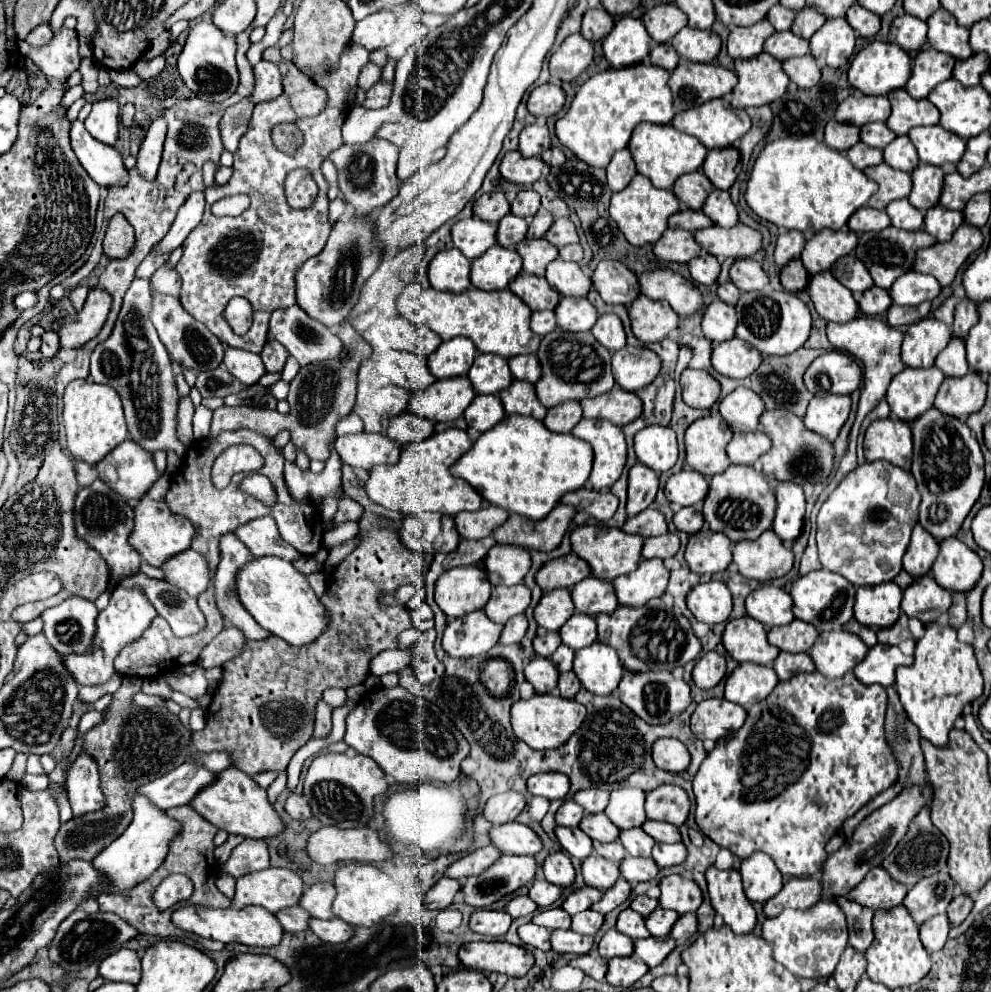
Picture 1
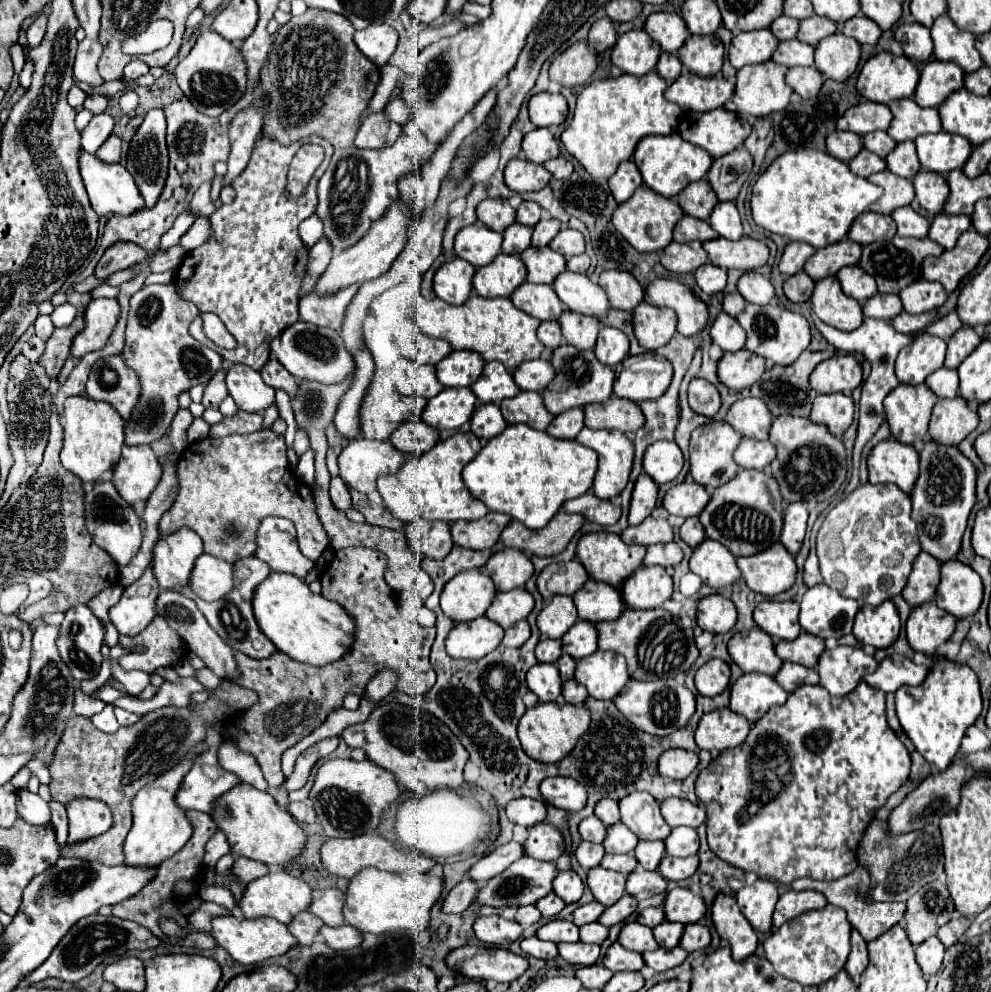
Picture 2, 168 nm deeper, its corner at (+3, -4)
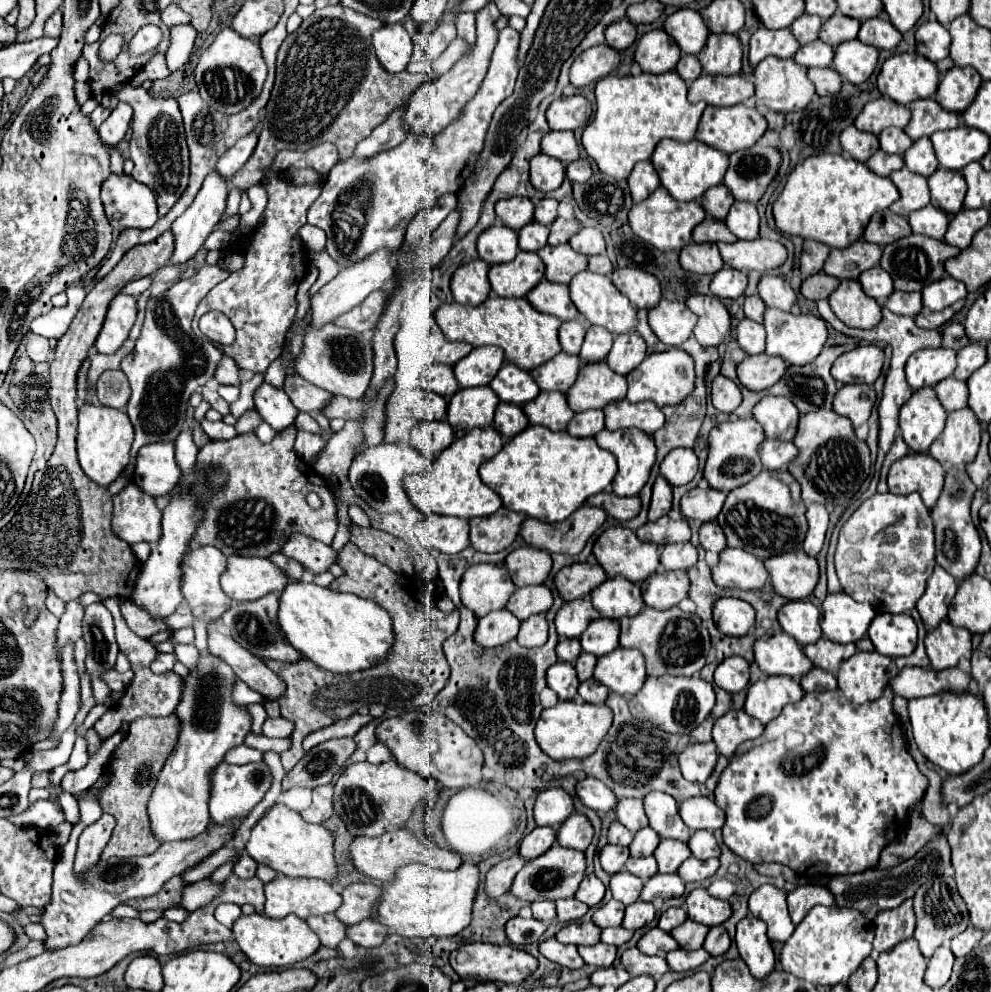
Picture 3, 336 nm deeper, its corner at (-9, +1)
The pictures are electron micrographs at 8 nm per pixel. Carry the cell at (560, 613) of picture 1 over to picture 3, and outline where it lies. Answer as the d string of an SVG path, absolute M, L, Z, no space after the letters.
M589 598L565 602L555 616L557 634L561 638L579 638L591 620L599 620L601 614L593 608Z

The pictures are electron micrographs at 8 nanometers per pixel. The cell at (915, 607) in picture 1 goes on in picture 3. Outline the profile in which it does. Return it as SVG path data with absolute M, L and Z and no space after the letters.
M945 620L927 634L925 648L933 670L955 668L961 658L971 658L971 634L965 628L953 628Z

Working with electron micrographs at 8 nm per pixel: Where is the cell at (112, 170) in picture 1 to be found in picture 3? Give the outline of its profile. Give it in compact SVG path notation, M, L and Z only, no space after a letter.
M111 174L101 186L101 200L109 224L117 230L145 230L157 222L157 204L151 188L133 180L129 174Z

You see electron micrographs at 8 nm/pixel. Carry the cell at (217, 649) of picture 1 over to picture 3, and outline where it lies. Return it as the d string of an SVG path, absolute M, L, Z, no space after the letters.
M203 546L197 550L189 550L185 556L185 564L183 564L183 586L181 592L185 596L185 600L189 602L191 610L193 610L193 628L195 628L195 646L201 654L205 654L207 650L207 626L211 622L221 620L223 612L227 612L235 602L221 590L219 578L221 572L225 572L225 564L227 558L223 556L223 552L219 552L213 546Z

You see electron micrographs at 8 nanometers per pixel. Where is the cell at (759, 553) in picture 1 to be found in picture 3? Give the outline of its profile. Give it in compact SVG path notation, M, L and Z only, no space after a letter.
M803 550L773 556L763 562L771 574L775 592L787 600L803 600L811 596L819 580L817 560L805 556Z

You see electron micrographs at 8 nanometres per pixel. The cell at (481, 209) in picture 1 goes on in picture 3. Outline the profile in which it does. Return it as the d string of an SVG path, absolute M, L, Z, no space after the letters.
M513 196L513 198L505 198L499 200L495 206L497 218L513 228L513 230L521 230L525 224L529 224L533 220L533 202L529 198L521 198L521 196Z

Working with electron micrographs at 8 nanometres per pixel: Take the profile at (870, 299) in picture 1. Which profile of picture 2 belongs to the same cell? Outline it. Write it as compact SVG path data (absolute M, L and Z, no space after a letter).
M875 293L869 301L863 305L863 315L865 317L875 317L875 319L893 319L899 315L903 309L899 295L881 295Z

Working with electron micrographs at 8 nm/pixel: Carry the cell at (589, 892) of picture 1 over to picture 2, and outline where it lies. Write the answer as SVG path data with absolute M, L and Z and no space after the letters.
M591 901L591 903L587 903L587 905L581 905L581 907L577 907L575 911L573 911L573 923L577 925L577 927L581 927L581 925L585 925L585 923L591 923L591 921L597 921L599 919L599 915L603 913L603 905L601 903L597 903L597 901Z

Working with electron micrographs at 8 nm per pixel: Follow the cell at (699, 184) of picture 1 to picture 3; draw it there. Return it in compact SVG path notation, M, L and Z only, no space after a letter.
M719 184L717 188L709 188L709 192L705 192L705 196L701 196L699 202L711 218L725 220L725 216L729 212L729 208L733 206L735 198L729 192L729 188L725 188L725 184Z

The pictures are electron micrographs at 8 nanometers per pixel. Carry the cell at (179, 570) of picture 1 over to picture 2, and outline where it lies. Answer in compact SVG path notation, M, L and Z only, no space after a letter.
M203 553L195 561L193 573L189 577L189 587L201 599L217 601L233 587L233 565Z

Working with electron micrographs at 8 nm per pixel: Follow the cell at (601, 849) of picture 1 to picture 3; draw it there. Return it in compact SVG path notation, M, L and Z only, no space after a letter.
M653 856L647 858L629 858L625 864L625 870L639 876L641 880L649 880L649 876L657 874L657 862Z

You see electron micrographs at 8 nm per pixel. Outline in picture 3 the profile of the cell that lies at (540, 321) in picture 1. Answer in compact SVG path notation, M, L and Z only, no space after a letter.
M571 320L571 322L563 322L561 328L559 328L559 342L563 346L563 352L567 354L579 354L581 350L581 344L585 340L585 324L577 322L577 320Z

